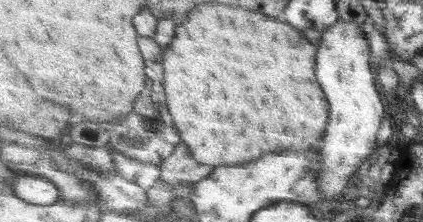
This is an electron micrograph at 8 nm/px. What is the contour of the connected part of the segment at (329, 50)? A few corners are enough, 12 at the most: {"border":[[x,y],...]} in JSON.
{"border":[[356,23],[322,33],[317,76],[332,104],[319,184],[345,190],[377,154],[386,106]]}

